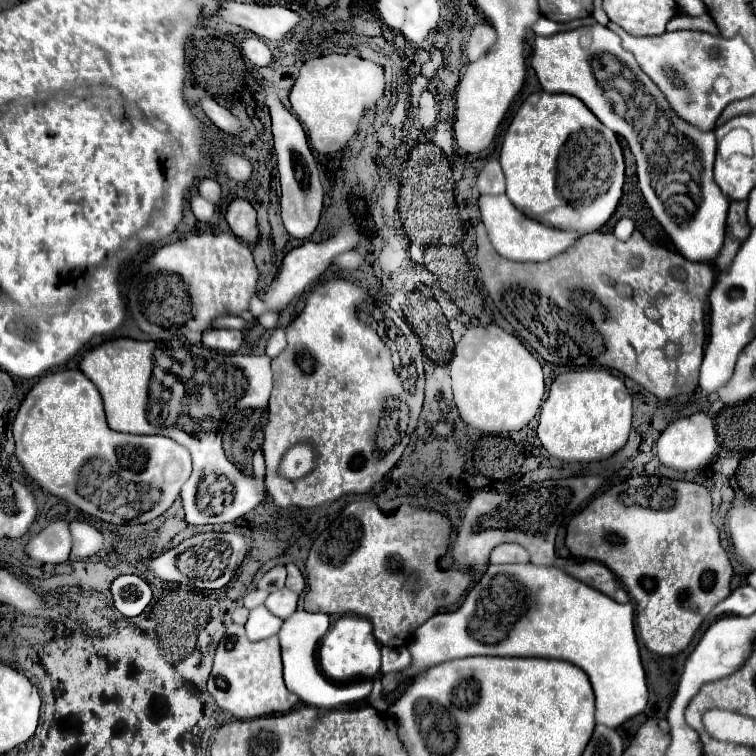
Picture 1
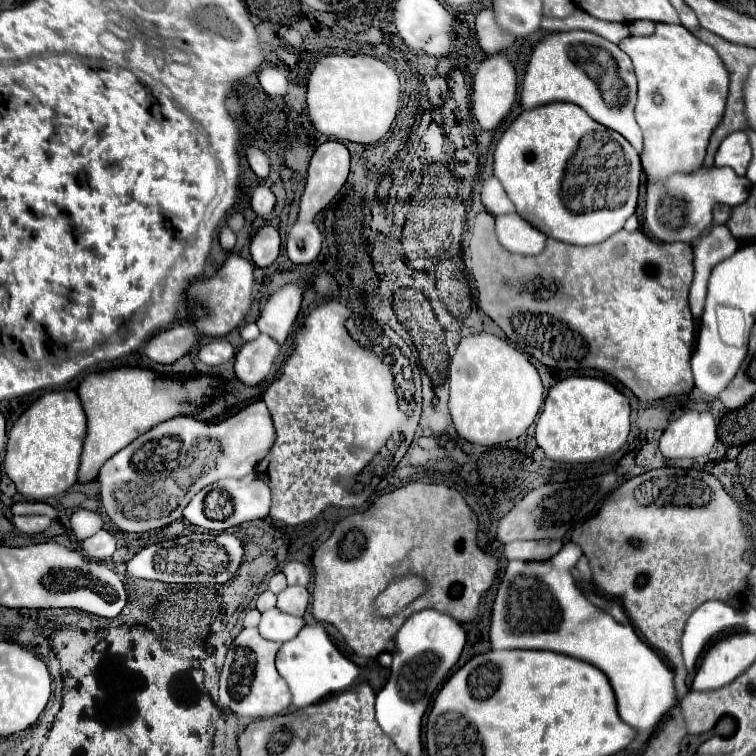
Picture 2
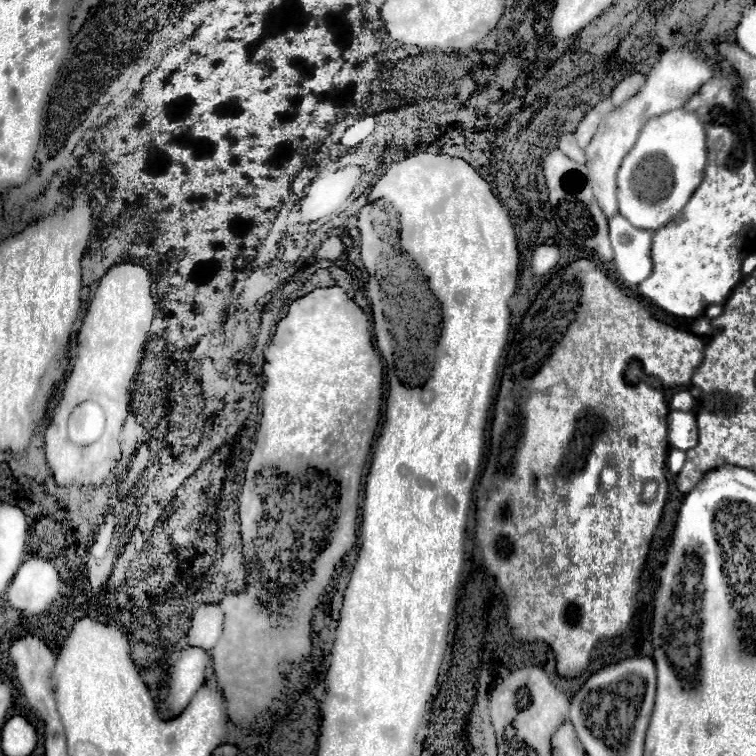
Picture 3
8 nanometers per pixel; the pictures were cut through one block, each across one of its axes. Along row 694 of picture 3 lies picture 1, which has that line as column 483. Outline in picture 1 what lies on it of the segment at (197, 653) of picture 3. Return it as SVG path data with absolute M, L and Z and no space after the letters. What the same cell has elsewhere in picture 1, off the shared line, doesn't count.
M490 160L478 174L476 188L480 194L502 194L504 192L504 174L498 160Z

